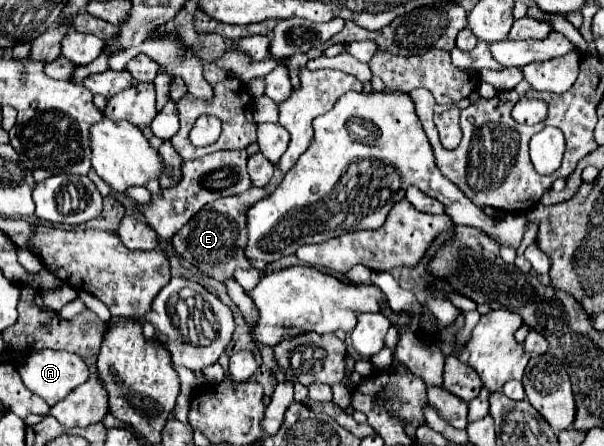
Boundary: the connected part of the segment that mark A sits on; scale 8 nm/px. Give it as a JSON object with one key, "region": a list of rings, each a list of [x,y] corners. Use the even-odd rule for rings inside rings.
{"region":[[[50,349],[28,355],[26,361],[18,367],[18,371],[20,371],[24,385],[32,393],[40,395],[50,407],[56,405],[58,401],[62,401],[72,389],[76,389],[78,385],[82,385],[90,377],[90,369],[82,361],[80,355],[74,355],[74,353],[68,353],[68,351],[50,351]]]}

